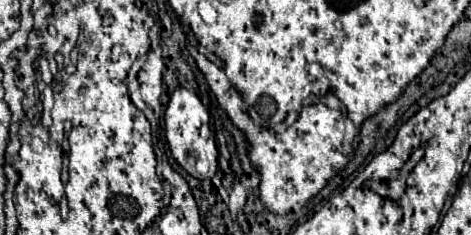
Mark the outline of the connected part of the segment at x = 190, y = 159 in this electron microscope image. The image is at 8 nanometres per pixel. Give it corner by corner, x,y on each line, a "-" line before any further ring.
177,87
171,95
171,101
165,109
165,139
171,149
173,159
193,177
211,179
217,171
217,147
215,135
209,125
209,113
203,107
201,99
187,91
185,87

